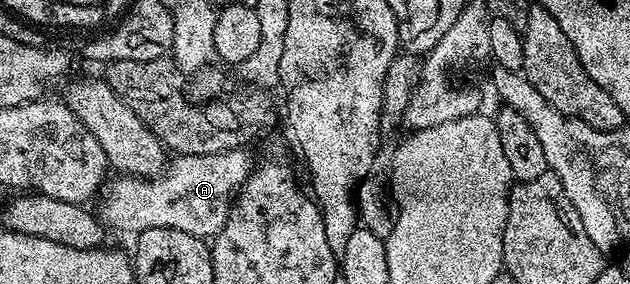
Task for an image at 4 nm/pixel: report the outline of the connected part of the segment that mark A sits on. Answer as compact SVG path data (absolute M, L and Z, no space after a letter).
M242 148L213 155L177 155L158 177L118 176L110 182L111 191L104 190L100 196L98 219L106 228L130 235L165 227L194 237L214 238L227 222L234 198L253 168L246 153Z

